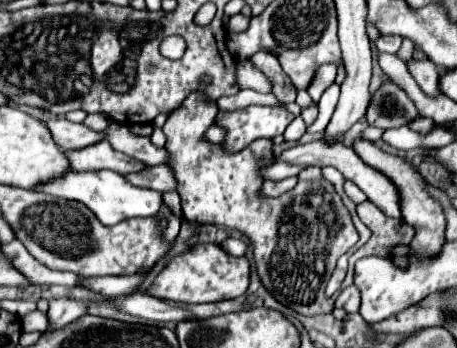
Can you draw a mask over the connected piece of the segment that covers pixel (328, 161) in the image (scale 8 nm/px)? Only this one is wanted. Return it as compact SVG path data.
M321 140L311 142L311 144L297 144L291 146L287 150L283 150L279 156L273 156L273 162L287 162L287 164L303 164L303 166L335 166L347 180L351 180L353 184L357 184L365 196L379 208L383 210L389 218L401 218L401 206L399 206L399 190L397 186L379 170L371 168L369 164L365 164L359 156L355 156L355 152L351 152L351 148L347 148L345 144L325 144Z

